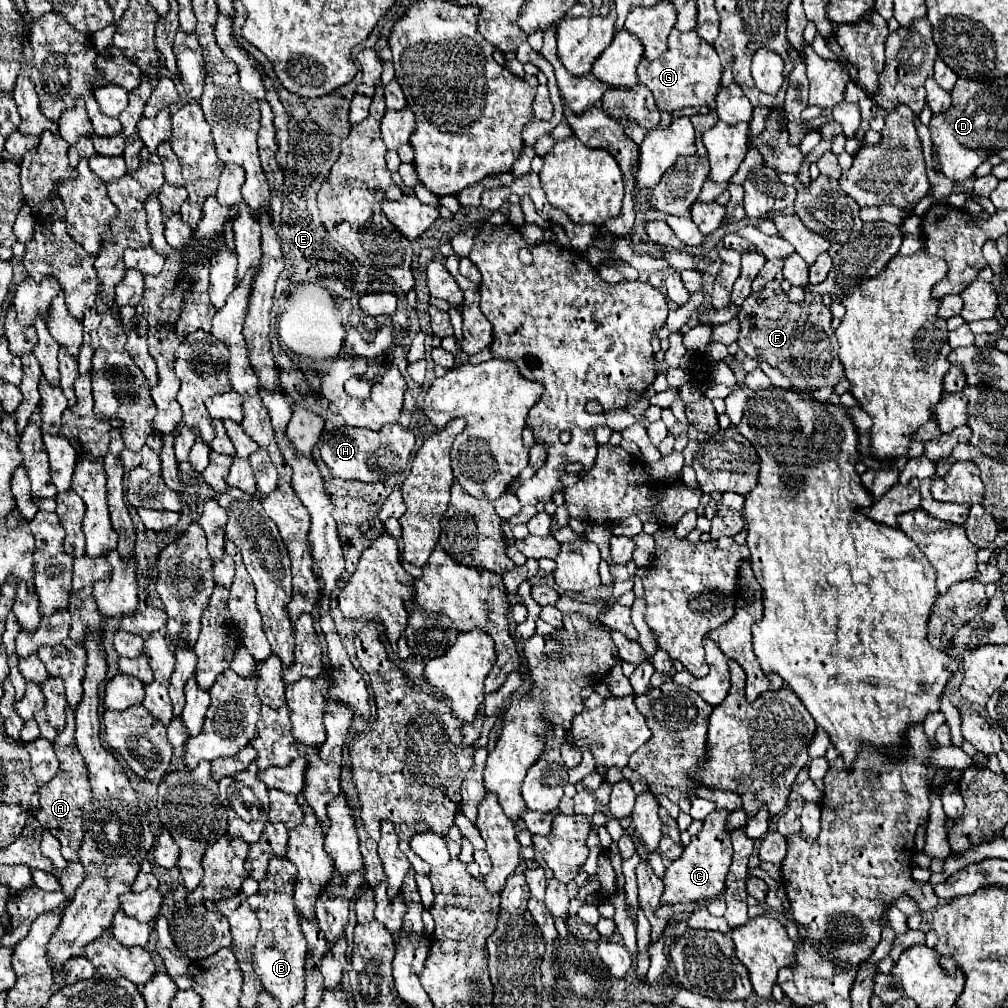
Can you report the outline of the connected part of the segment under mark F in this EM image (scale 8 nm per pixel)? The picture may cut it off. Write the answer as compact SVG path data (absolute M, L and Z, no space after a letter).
M774 279L762 291L750 293L744 299L738 313L738 345L748 357L780 369L792 381L796 391L812 393L826 385L834 387L842 379L844 367L838 357L838 341L830 327L830 319L832 313L828 305L822 301L792 303Z

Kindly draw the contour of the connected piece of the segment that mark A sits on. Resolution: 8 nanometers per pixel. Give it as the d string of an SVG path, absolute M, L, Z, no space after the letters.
M66 709L66 729L54 739L54 751L60 761L58 773L40 787L40 807L36 811L36 819L44 829L48 829L58 841L62 843L62 857L66 861L78 861L78 851L82 845L82 807L86 801L90 801L90 785L88 785L88 771L84 765L84 759L80 757L80 751L76 749L76 739L74 739L74 709Z

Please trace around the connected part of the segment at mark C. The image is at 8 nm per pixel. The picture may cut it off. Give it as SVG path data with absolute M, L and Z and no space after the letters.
M712 811L704 819L702 831L694 835L692 841L684 847L682 857L668 865L662 879L664 881L664 893L660 899L662 905L714 899L720 895L720 891L724 889L728 867L732 863L732 843L730 843L730 835L726 833L726 817L728 811Z

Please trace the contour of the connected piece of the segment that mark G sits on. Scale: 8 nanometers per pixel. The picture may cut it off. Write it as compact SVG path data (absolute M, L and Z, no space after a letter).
M672 31L668 35L668 49L656 59L642 57L638 63L638 81L644 83L656 99L660 111L676 111L682 107L708 105L720 87L722 67L720 57L696 31Z

